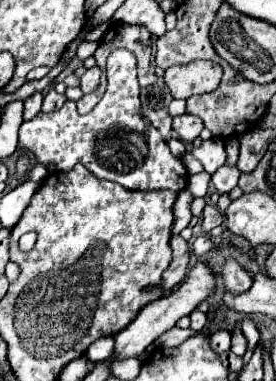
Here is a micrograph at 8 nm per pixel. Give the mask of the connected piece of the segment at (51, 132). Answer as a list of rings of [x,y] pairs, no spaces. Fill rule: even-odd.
[[[123,48],[111,52],[106,61],[107,87],[101,102],[85,116],[77,114],[73,100],[67,100],[61,110],[49,114],[39,112],[35,118],[21,124],[19,148],[27,154],[31,152],[35,162],[43,166],[55,164],[59,172],[67,172],[81,162],[97,178],[117,182],[127,190],[181,192],[187,186],[187,168],[181,158],[171,154],[159,130],[141,116],[135,66],[131,52]]]

